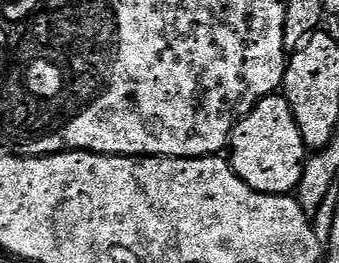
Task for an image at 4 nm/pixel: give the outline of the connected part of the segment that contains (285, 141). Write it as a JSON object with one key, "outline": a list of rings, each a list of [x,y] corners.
{"outline":[[[273,95],[256,102],[256,106],[232,128],[226,153],[233,171],[254,191],[291,194],[304,174],[306,150],[287,99],[282,95]]]}

